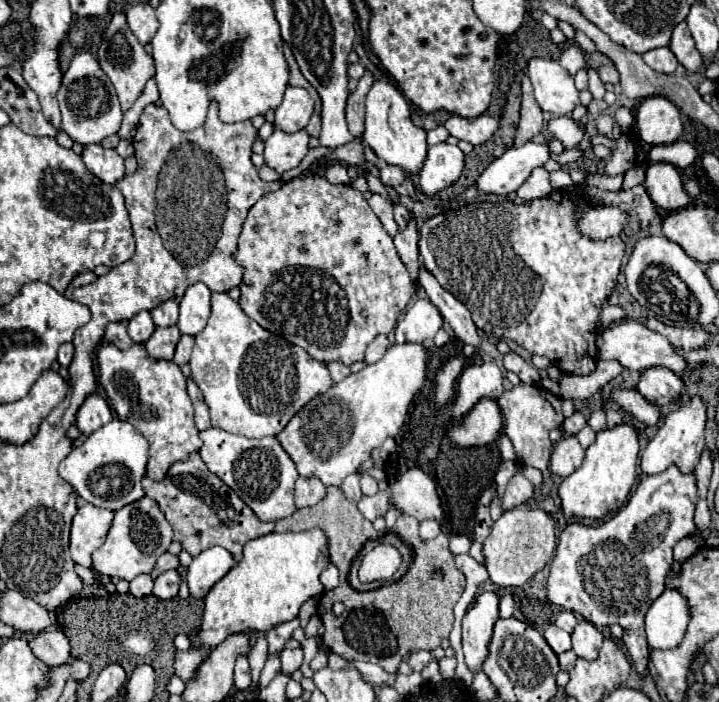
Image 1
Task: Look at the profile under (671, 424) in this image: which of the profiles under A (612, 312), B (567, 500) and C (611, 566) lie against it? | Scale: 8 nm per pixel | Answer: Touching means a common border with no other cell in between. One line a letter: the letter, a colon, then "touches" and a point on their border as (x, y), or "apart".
A: apart
B: touches (638, 462)
C: touches (668, 467)

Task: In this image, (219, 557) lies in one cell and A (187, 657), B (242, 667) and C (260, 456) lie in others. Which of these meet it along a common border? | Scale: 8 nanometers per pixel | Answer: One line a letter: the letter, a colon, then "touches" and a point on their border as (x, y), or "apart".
A: touches (219, 579)
B: apart
C: apart

